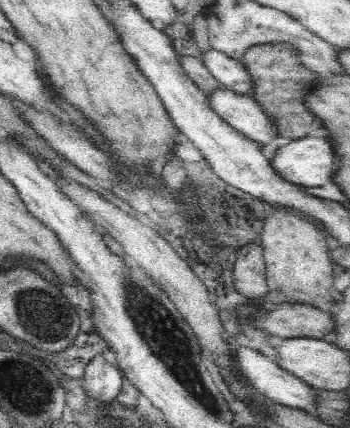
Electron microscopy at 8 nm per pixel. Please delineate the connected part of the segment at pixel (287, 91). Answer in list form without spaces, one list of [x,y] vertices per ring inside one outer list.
[[[278,42],[251,46],[239,62],[250,76],[250,95],[274,125],[276,137],[290,142],[306,136],[313,129],[322,128],[322,123],[303,103],[303,96],[308,94],[308,90],[312,90],[312,84],[316,82],[317,76],[300,65],[298,54],[289,44]]]

